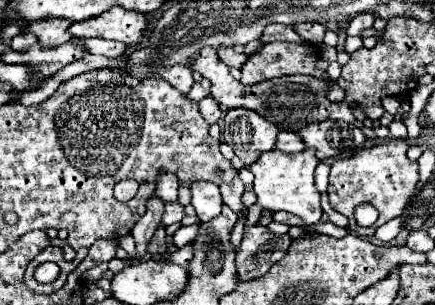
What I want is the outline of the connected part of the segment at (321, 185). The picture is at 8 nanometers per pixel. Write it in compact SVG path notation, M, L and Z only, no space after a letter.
M321 161L315 169L315 187L321 195L327 193L327 175L329 175L329 165L327 165L327 161L325 163Z

